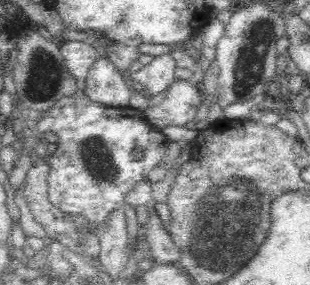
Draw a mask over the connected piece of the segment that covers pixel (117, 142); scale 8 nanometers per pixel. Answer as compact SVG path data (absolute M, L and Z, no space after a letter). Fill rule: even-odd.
M81 40L65 41L60 44L71 79L77 84L73 94L68 97L58 98L51 110L38 122L34 133L53 132L58 138L58 145L55 152L50 155L48 160L48 171L46 176L47 198L55 209L67 215L79 214L87 224L81 228L85 233L102 232L105 224L112 214L119 209L123 209L127 194L139 184L148 180L147 174L161 164L166 158L165 150L169 140L161 131L153 130L144 121L142 111L135 110L130 106L125 108L111 108L91 102L84 93L85 76L89 67L100 57L97 50L88 43ZM142 148L144 154L141 161L133 159L133 150Z

